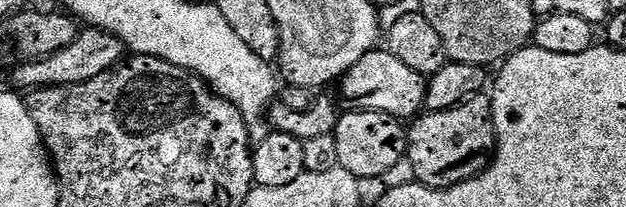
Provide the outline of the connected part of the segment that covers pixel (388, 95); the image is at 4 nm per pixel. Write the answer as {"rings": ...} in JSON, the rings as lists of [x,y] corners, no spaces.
{"rings":[[[376,50],[367,52],[361,62],[354,64],[338,81],[337,89],[339,88],[340,94],[343,95],[348,109],[356,112],[388,112],[396,120],[407,122],[424,111],[427,102],[427,81],[428,77],[417,74],[417,70],[409,70],[409,66],[405,66],[405,62],[401,62],[401,58],[397,58],[390,50]]]}

